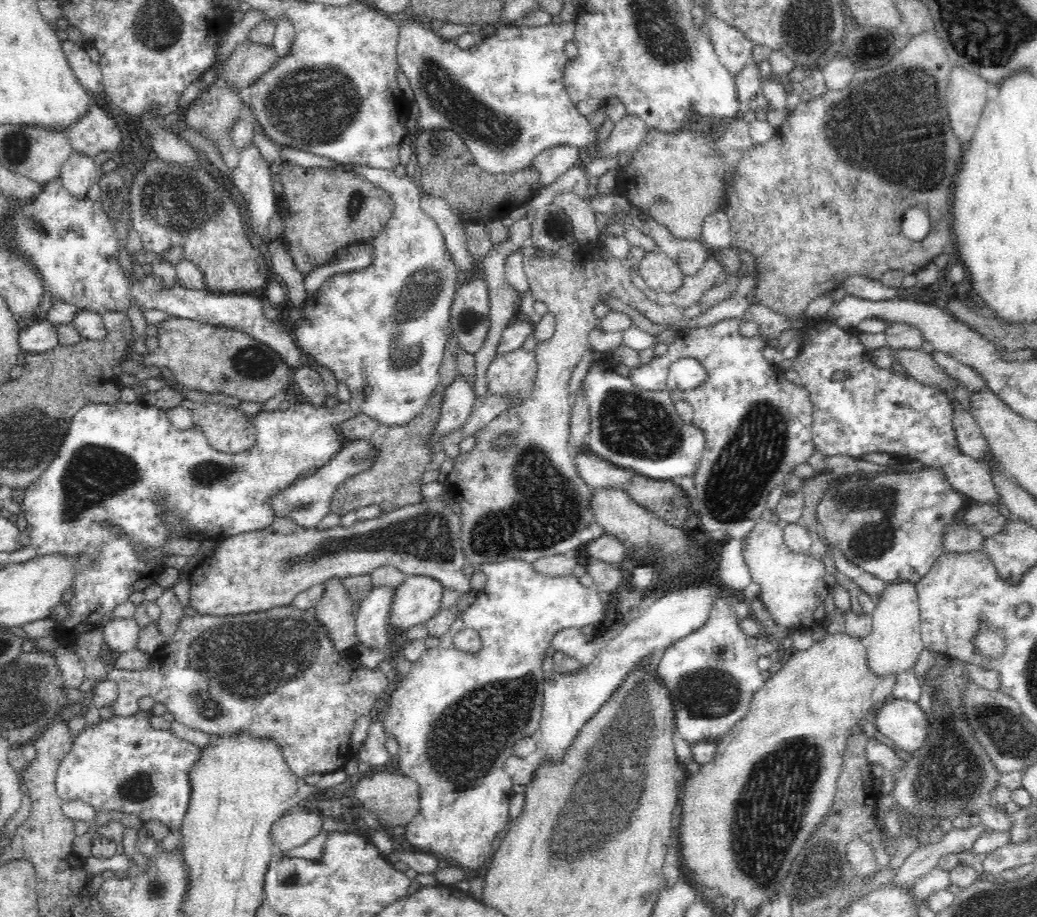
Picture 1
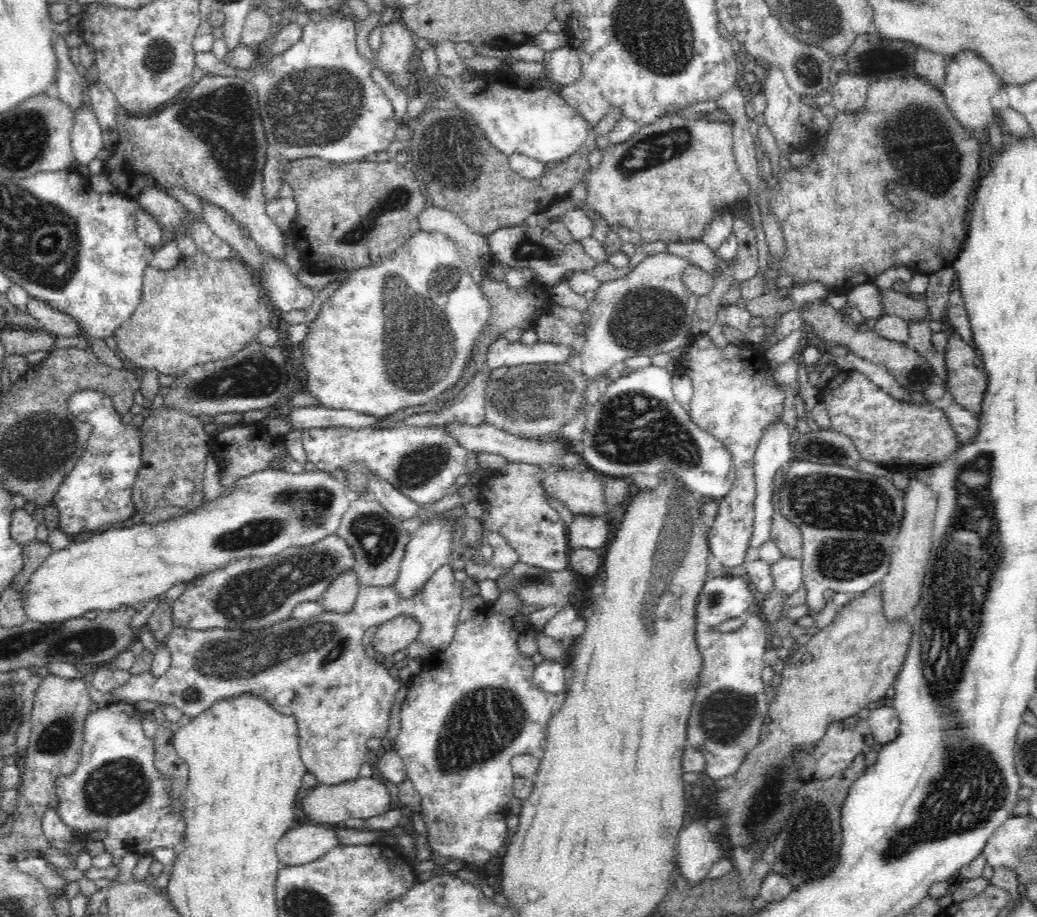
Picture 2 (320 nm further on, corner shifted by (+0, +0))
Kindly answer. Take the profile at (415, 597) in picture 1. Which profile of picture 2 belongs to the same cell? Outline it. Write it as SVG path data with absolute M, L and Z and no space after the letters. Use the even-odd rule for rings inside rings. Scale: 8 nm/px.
M399 613L378 626L370 644L377 654L390 656L405 651L417 640L420 629L416 618L409 613Z

